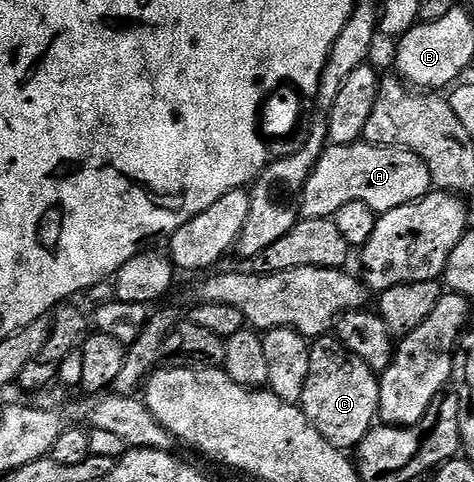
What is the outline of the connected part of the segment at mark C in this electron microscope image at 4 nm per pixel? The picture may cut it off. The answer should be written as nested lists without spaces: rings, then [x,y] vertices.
[[[326,334],[312,341],[307,382],[303,386],[299,407],[331,446],[353,450],[363,442],[379,416],[380,389],[378,373],[373,372],[363,358],[351,354],[336,335]]]

